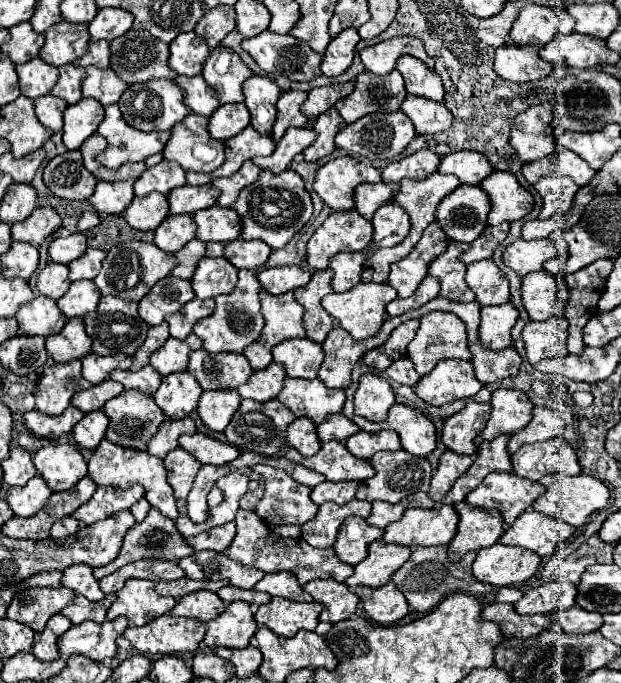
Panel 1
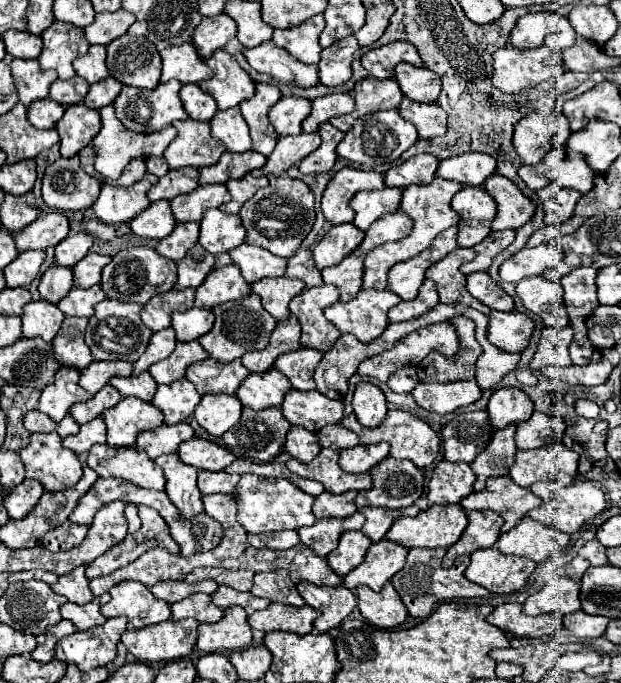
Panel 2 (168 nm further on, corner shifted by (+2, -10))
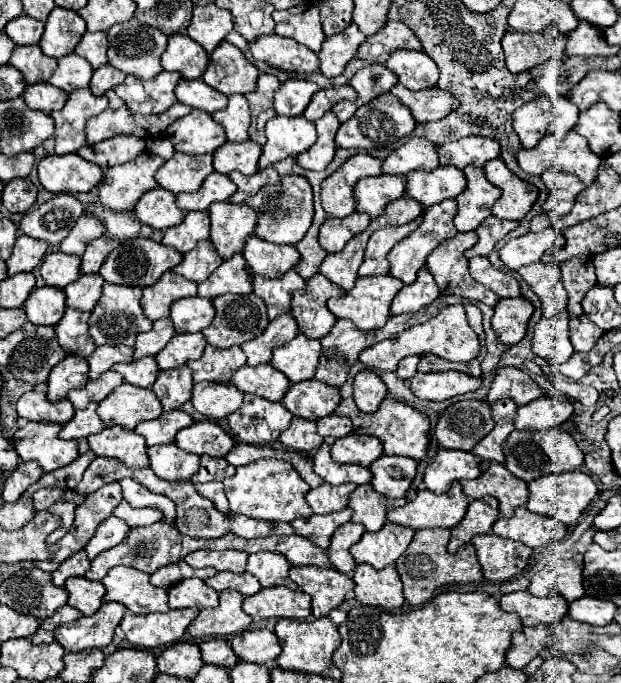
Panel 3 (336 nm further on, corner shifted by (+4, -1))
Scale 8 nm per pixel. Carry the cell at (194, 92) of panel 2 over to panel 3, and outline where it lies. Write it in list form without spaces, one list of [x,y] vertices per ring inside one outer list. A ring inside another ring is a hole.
[[[200,78],[198,80],[180,80],[176,86],[176,98],[178,98],[178,102],[198,108],[208,114],[226,106],[226,96],[212,90],[204,82],[200,82]]]

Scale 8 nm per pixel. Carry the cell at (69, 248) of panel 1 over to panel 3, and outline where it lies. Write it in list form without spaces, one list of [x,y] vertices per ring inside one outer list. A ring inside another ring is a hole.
[[[84,214],[84,216],[80,216],[80,218],[76,220],[74,228],[72,228],[70,234],[62,240],[62,244],[58,246],[58,250],[64,252],[64,254],[76,254],[76,256],[80,256],[80,254],[84,252],[84,248],[86,248],[92,240],[96,240],[96,238],[102,236],[102,232],[104,232],[104,226],[102,226],[96,218]]]

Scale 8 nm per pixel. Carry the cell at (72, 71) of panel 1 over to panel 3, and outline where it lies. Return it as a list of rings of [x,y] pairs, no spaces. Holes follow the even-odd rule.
[[[72,52],[58,60],[58,66],[48,82],[52,86],[58,86],[64,92],[74,92],[74,90],[88,86],[92,72],[94,72],[92,66],[84,58],[80,58],[78,54]]]

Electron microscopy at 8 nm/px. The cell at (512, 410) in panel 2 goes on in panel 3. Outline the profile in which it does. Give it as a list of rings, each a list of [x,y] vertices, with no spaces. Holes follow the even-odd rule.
[[[500,368],[496,372],[496,378],[492,382],[492,388],[486,400],[494,404],[502,398],[510,398],[518,406],[524,406],[540,396],[542,396],[542,390],[536,386],[536,382],[530,378],[528,372],[518,368]]]

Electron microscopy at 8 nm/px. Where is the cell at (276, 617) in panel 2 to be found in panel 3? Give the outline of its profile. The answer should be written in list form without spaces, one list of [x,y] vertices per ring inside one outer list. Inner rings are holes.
[[[274,586],[262,588],[258,594],[244,598],[242,608],[252,618],[306,620],[310,616],[310,598],[300,590],[292,592],[284,586]]]

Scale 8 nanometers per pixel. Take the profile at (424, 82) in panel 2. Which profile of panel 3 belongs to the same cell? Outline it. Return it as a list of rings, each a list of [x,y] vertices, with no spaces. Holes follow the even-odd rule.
[[[394,50],[386,68],[398,74],[398,82],[408,90],[426,90],[438,82],[438,68],[426,52]]]

